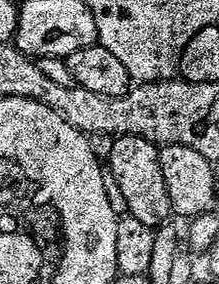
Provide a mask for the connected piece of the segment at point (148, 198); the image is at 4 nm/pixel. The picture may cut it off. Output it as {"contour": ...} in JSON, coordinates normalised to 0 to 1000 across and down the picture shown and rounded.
{"contour":[[[584,468],[530,479],[511,496],[525,500],[489,553],[479,539],[479,581],[516,630],[534,630],[539,669],[575,704],[575,761],[708,806],[785,761],[772,687],[753,676],[753,627],[735,616],[726,514],[703,496]]]}

